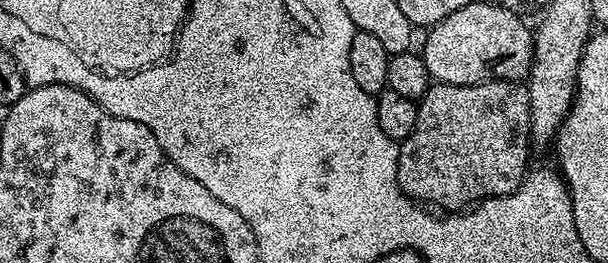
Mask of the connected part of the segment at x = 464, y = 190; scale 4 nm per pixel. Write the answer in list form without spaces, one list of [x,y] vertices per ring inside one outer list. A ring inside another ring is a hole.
[[[488,80],[484,84],[463,84],[462,86],[433,83],[429,87],[428,93],[418,101],[418,122],[414,122],[414,130],[408,135],[407,140],[400,144],[400,165],[398,166],[400,189],[413,202],[427,202],[429,205],[441,204],[444,207],[441,209],[444,210],[464,210],[490,196],[508,196],[512,192],[518,191],[530,171],[528,131],[531,121],[530,98],[528,97],[528,89],[523,83],[515,80]]]

